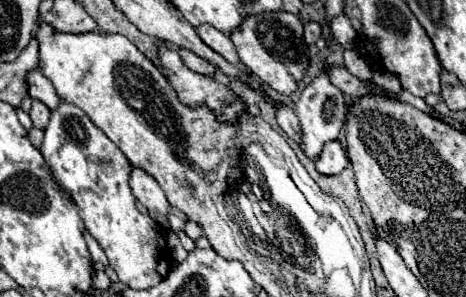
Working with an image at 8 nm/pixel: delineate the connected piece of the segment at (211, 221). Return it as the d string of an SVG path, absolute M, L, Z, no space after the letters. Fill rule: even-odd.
M42 23L36 31L36 37L40 41L40 71L54 83L62 101L80 107L92 119L92 123L100 127L122 149L132 167L140 167L148 175L152 175L164 189L170 205L202 227L202 235L220 257L240 261L254 281L280 279L278 263L268 263L256 251L242 247L234 239L232 225L222 215L222 199L226 191L226 173L232 161L232 147L244 147L252 141L258 141L262 145L280 145L280 135L264 119L242 113L236 123L228 123L216 119L212 109L208 109L206 105L188 107L180 103L176 91L172 89L172 85L168 85L168 79L164 77L160 67L148 61L148 57L140 53L136 45L132 45L132 41L128 41L128 37L124 35L56 33L50 25Z

